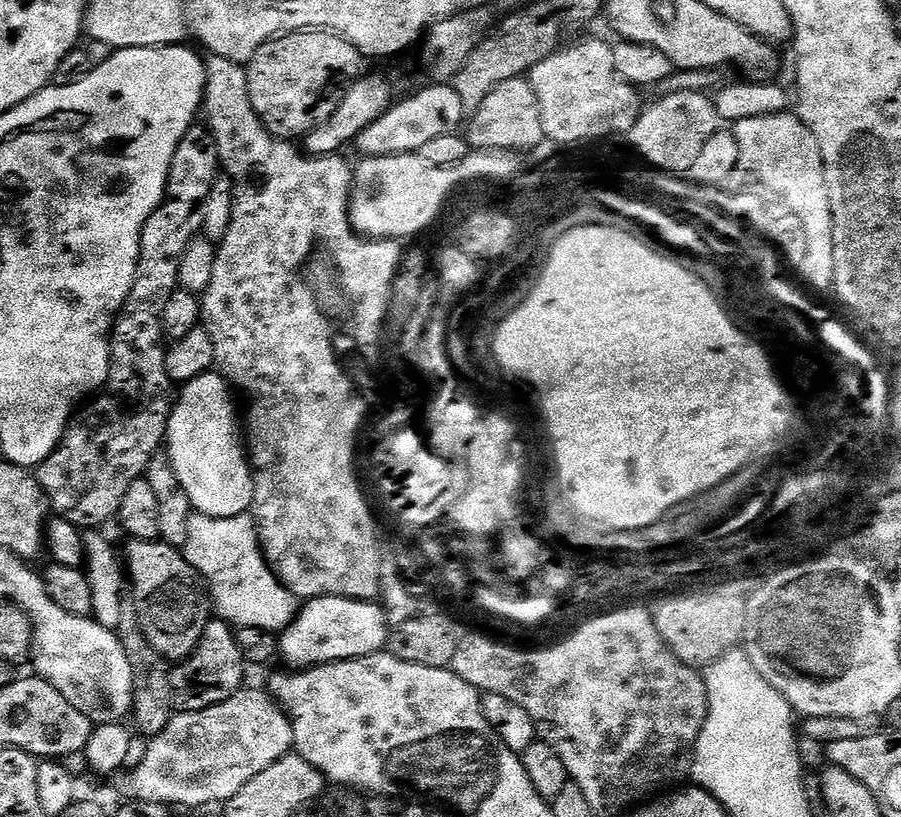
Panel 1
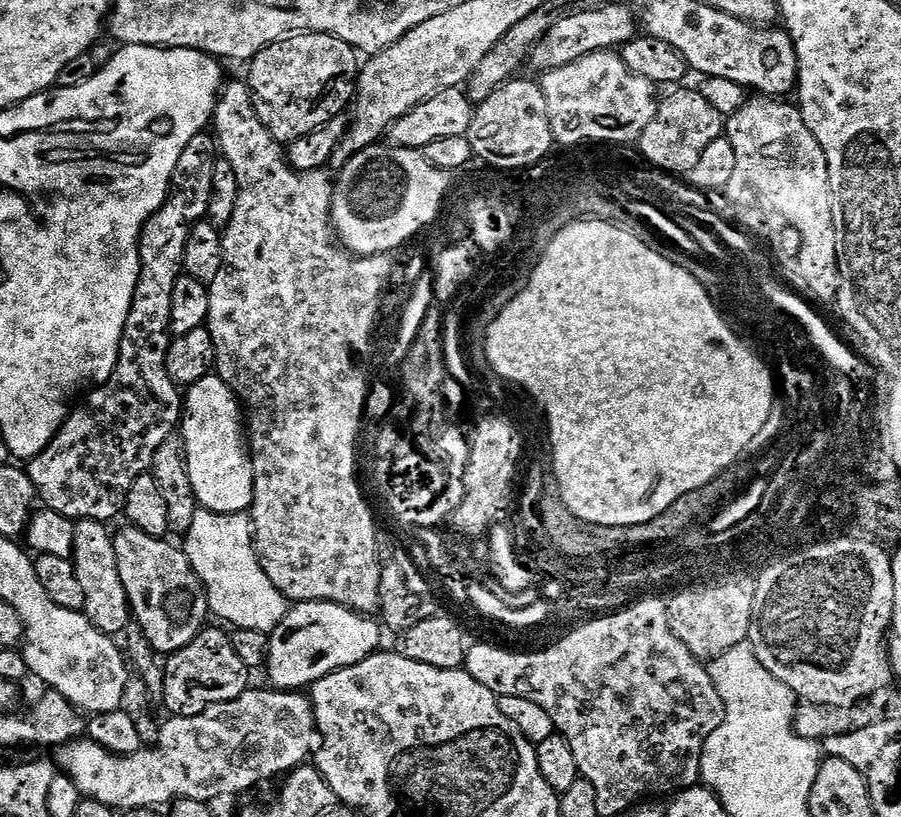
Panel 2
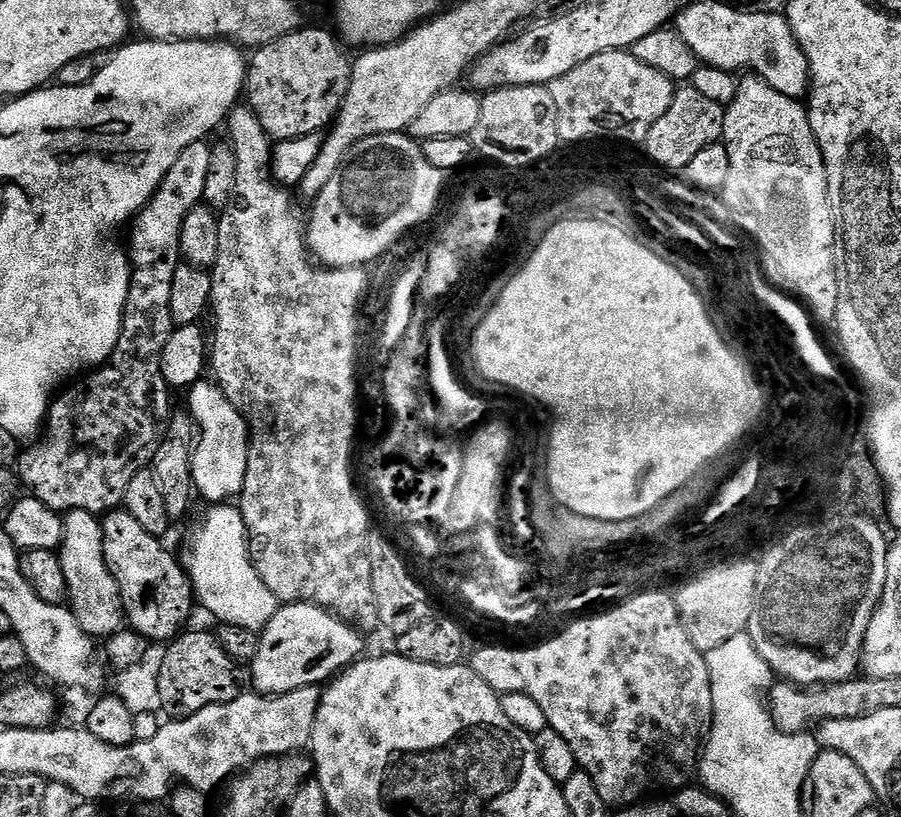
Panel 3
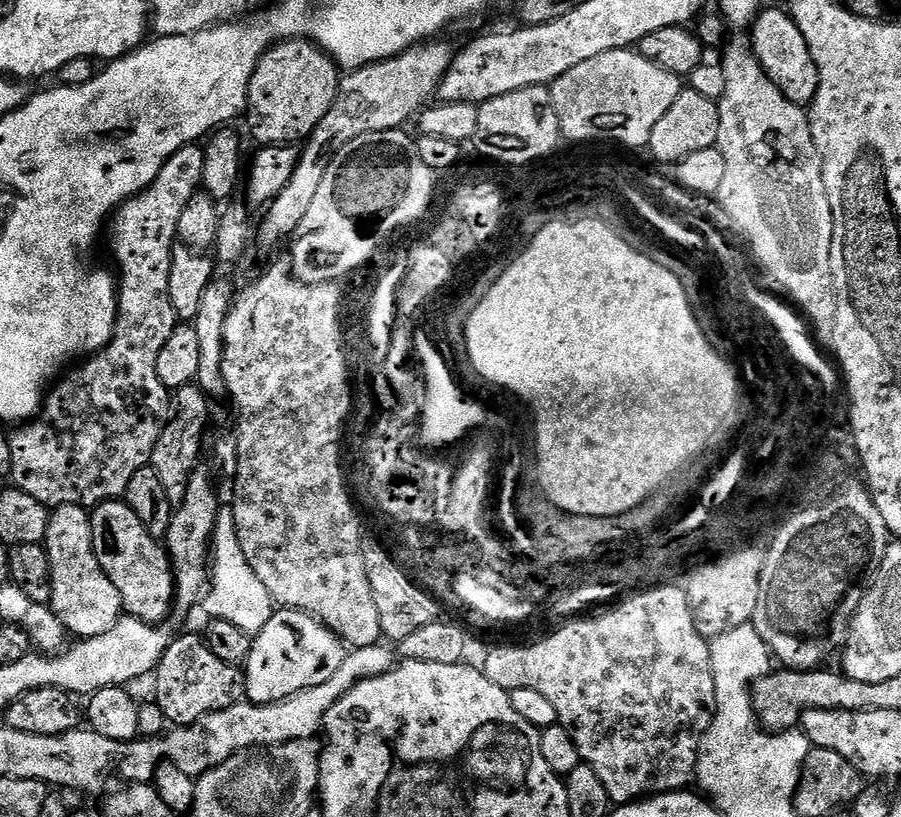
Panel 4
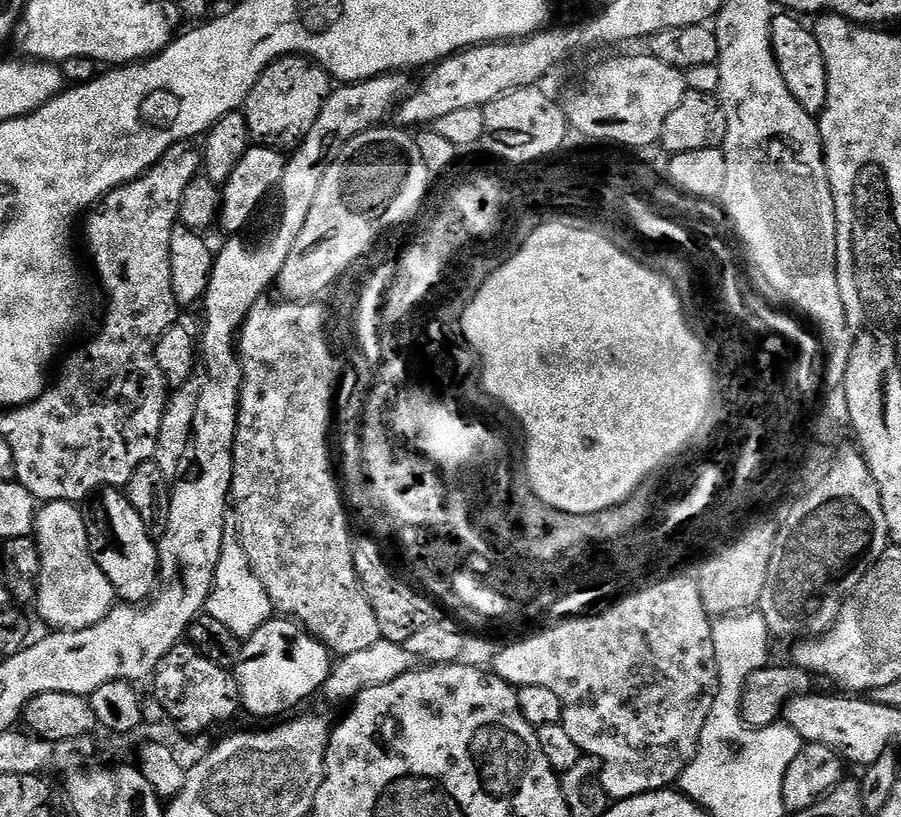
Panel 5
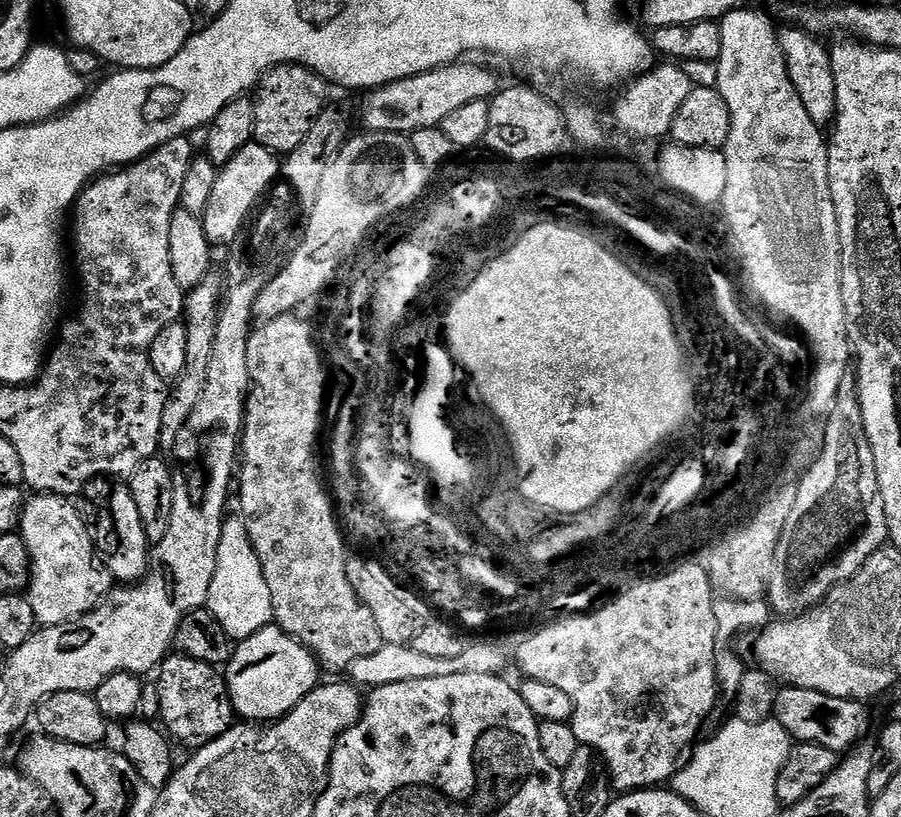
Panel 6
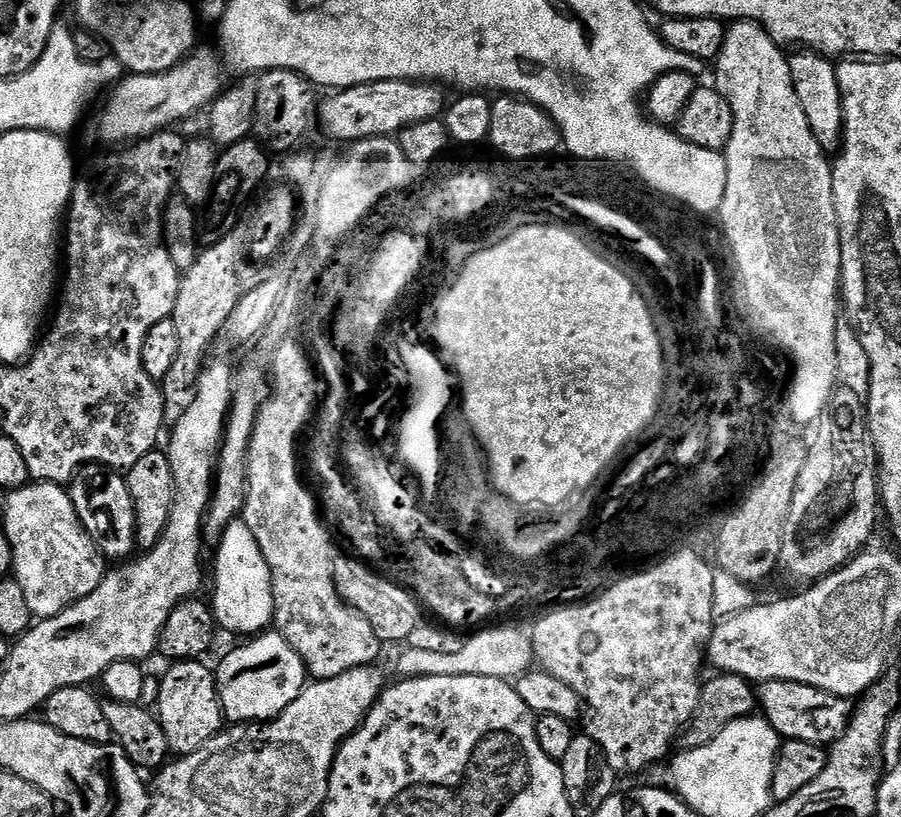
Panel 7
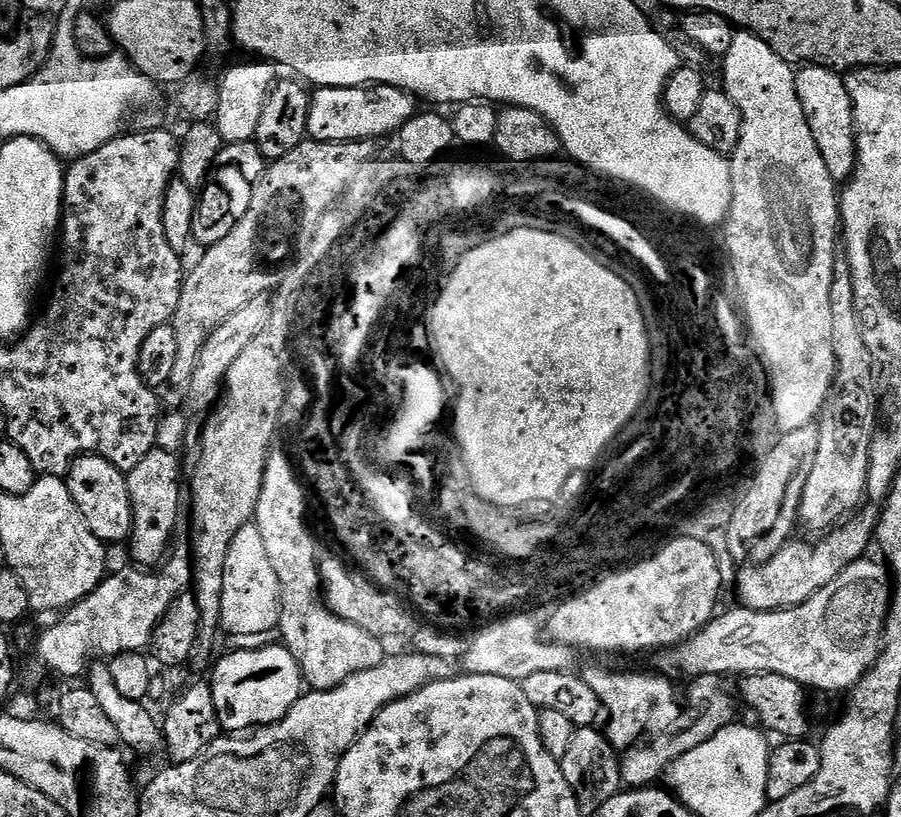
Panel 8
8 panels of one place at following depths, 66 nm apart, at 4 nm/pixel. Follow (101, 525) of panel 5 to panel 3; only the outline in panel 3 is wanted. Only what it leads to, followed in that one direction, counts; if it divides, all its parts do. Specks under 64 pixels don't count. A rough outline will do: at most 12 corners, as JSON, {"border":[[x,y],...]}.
{"border":[[123,510],[102,520],[105,563],[131,631],[189,627],[183,563]]}

